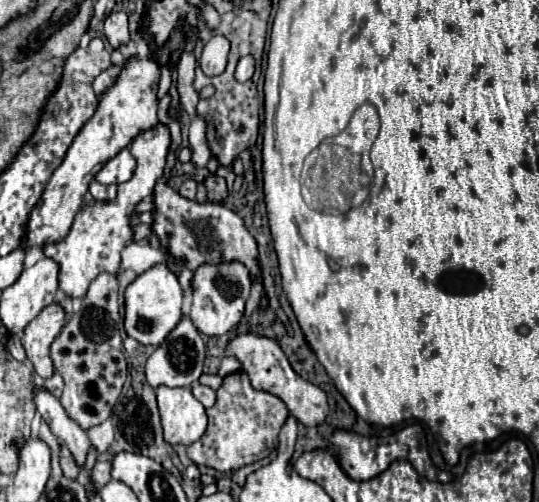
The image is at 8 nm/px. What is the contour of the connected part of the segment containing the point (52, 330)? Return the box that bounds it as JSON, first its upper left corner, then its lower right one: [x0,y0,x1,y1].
[22,302,66,380]

